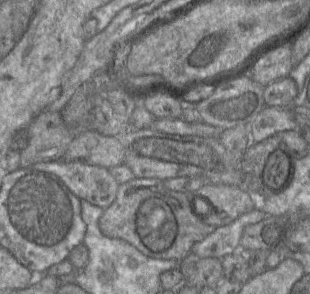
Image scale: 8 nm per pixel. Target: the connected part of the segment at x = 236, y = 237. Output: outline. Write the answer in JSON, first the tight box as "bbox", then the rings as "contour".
{"bbox":[191,209,267,259],"contour":[[[254,209],[235,219],[226,226],[217,227],[203,241],[196,243],[191,253],[201,258],[223,259],[240,250],[240,239],[246,226],[263,221],[267,217],[264,211]]]}

